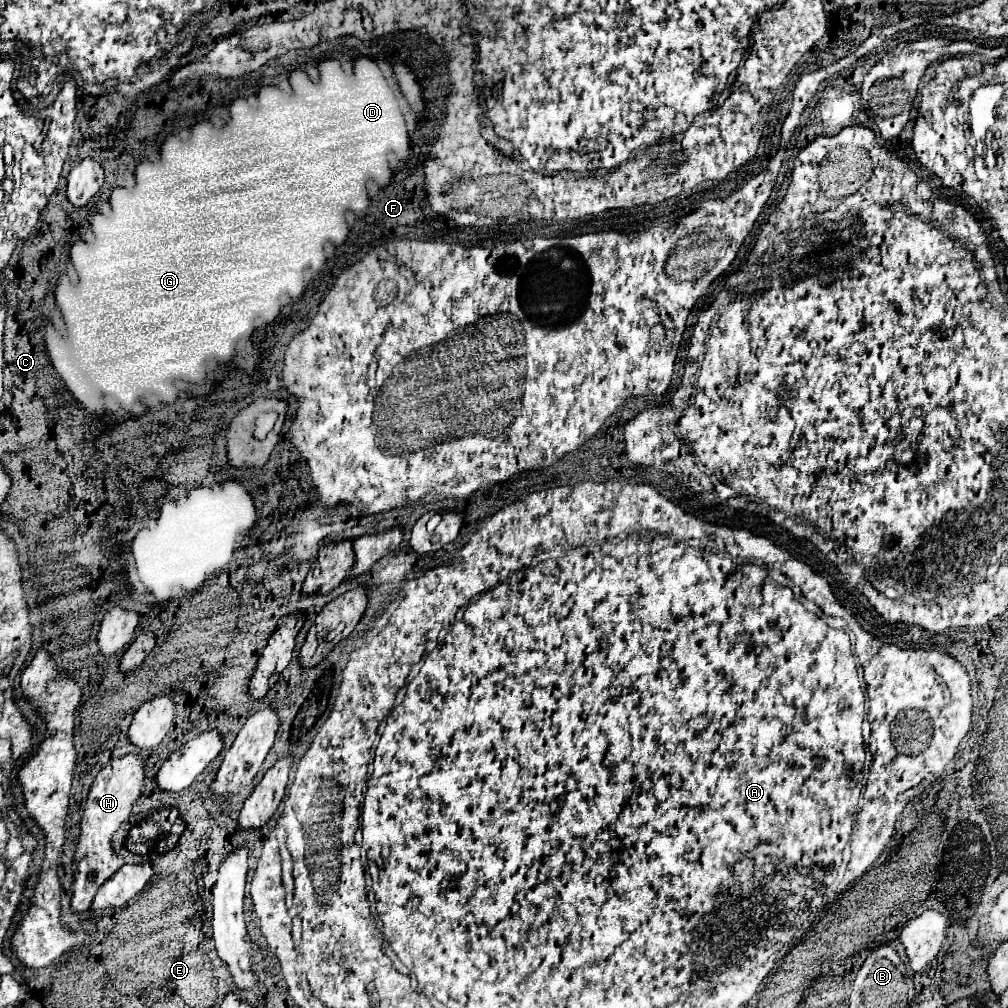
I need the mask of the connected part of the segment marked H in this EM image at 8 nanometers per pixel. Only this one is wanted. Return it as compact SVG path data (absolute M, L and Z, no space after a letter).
M124 756L120 760L112 760L100 774L94 778L92 788L88 792L88 800L84 804L84 814L80 820L80 840L74 854L74 884L70 888L70 908L72 912L86 912L96 896L98 888L120 868L124 860L112 850L112 834L120 828L120 824L130 816L132 802L140 796L144 784L144 768L146 764L138 756Z

